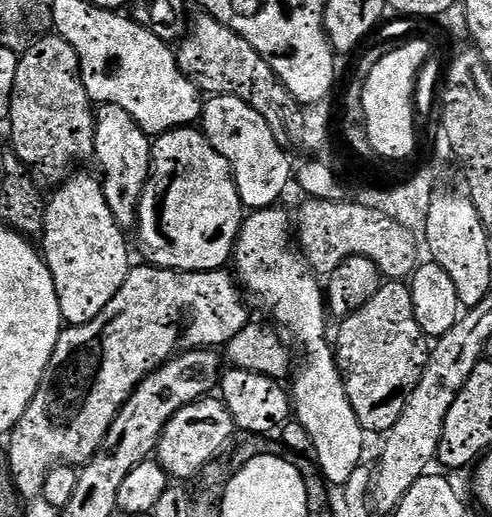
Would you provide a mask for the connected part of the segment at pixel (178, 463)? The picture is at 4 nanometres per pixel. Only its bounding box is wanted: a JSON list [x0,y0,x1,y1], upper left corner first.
[155,398,235,481]

